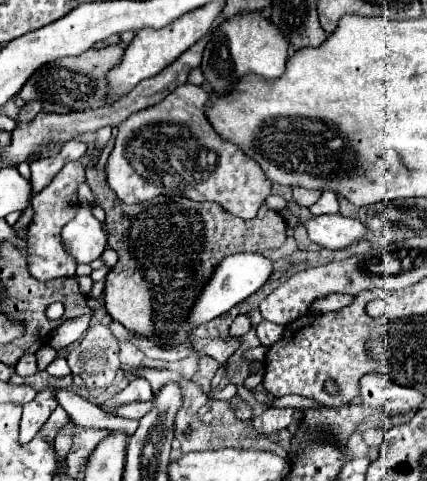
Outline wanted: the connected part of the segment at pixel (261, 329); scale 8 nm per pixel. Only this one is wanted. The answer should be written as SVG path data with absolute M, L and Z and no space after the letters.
M260 322L258 326L256 326L256 330L258 330L258 338L260 338L260 342L262 342L262 346L266 346L266 348L270 348L274 342L278 342L278 338L282 336L282 332L284 332L284 326L278 326L278 324L274 324L274 322Z

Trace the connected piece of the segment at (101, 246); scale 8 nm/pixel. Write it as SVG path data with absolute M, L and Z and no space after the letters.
M86 204L80 206L76 218L66 224L62 230L62 240L66 252L78 264L90 264L106 250L106 234L102 230L102 224L94 218L92 208Z

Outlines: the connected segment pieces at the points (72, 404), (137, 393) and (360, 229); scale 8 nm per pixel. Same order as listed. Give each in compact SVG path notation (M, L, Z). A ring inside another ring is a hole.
M54 390L54 398L70 414L74 424L88 426L88 428L124 430L126 434L132 434L138 428L138 420L128 420L128 418L120 418L120 416L108 416L96 404L82 400L78 394L74 394L70 390Z
M136 378L128 384L126 390L122 390L120 394L112 396L110 400L106 400L102 406L108 414L112 414L112 406L118 406L118 404L128 404L128 402L134 402L134 400L152 400L152 388L150 388L150 382L146 378Z
M332 214L332 216L316 216L310 218L306 222L302 222L298 216L290 216L288 218L288 226L296 228L296 226L304 226L308 232L308 238L324 248L330 250L340 250L346 248L348 244L356 242L362 238L364 234L364 224L360 220L354 218L346 218L340 214Z

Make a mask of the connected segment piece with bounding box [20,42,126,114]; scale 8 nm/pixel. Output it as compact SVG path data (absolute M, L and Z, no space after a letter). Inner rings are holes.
M118 42L112 46L104 46L104 48L90 48L84 54L74 56L74 58L58 58L54 64L42 66L42 90L40 90L40 70L38 70L24 84L20 98L26 102L40 100L44 112L56 112L56 114L98 108L108 94L106 74L122 62L124 50L126 50L126 46L122 42Z

